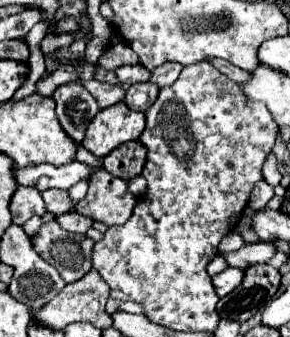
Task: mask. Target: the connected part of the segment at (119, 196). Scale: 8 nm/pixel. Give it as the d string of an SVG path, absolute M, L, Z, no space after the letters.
M99 169L89 179L89 193L79 201L77 213L89 215L105 225L121 225L131 217L135 203L137 197L127 189L123 179Z

